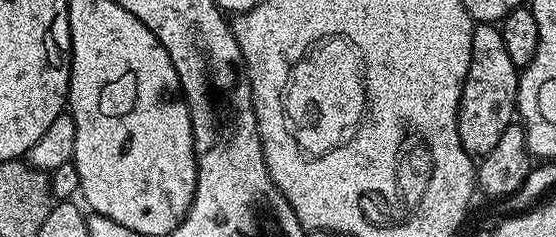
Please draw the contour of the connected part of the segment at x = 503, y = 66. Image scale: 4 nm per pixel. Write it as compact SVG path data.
M494 23L475 24L472 35L472 59L458 104L458 134L460 135L460 143L470 158L481 159L488 156L492 147L496 147L500 135L504 135L506 128L515 120L518 107L519 76L520 70L514 66L508 51L504 48L501 28Z

